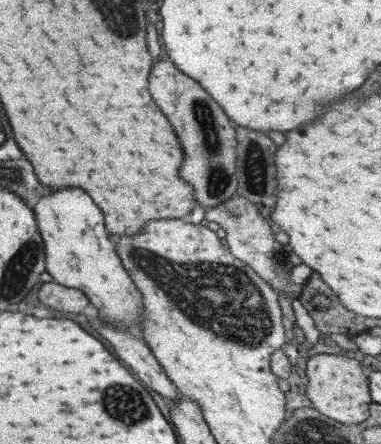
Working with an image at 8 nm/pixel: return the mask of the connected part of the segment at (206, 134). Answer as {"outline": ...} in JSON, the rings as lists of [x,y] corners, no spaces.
{"outline":[[[163,58],[157,61],[157,66],[149,74],[149,94],[177,134],[183,148],[179,178],[191,186],[195,201],[204,208],[225,202],[236,192],[238,185],[235,176],[235,132],[227,116],[203,92],[203,88],[197,86],[195,80],[175,70],[175,66]]]}

